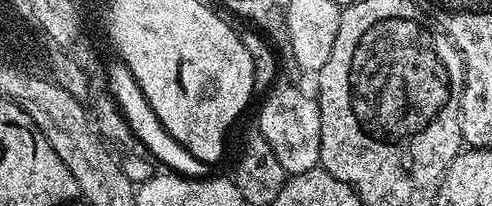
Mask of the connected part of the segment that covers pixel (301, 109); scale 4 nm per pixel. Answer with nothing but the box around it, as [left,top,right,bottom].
[257,87,320,175]

